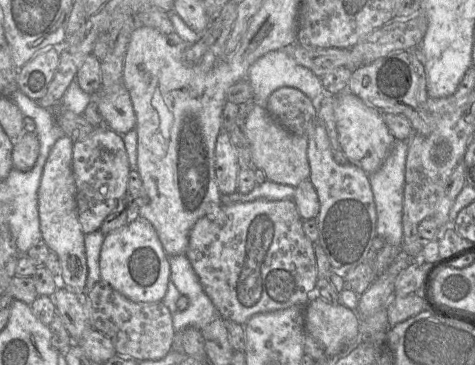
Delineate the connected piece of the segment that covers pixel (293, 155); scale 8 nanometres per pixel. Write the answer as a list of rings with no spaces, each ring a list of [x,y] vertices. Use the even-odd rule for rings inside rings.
[[[253,104],[245,119],[247,137],[251,146],[251,163],[264,172],[266,180],[296,188],[308,180],[310,166],[307,157],[307,137],[297,136],[282,127],[265,107]]]

